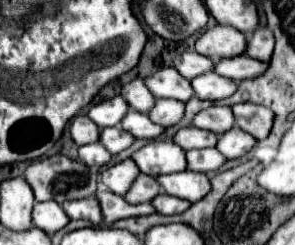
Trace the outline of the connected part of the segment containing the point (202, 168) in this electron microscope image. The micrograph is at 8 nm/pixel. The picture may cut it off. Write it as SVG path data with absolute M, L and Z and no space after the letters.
M215 148L189 150L185 158L187 158L187 170L193 170L193 172L215 172L225 162L225 158Z

